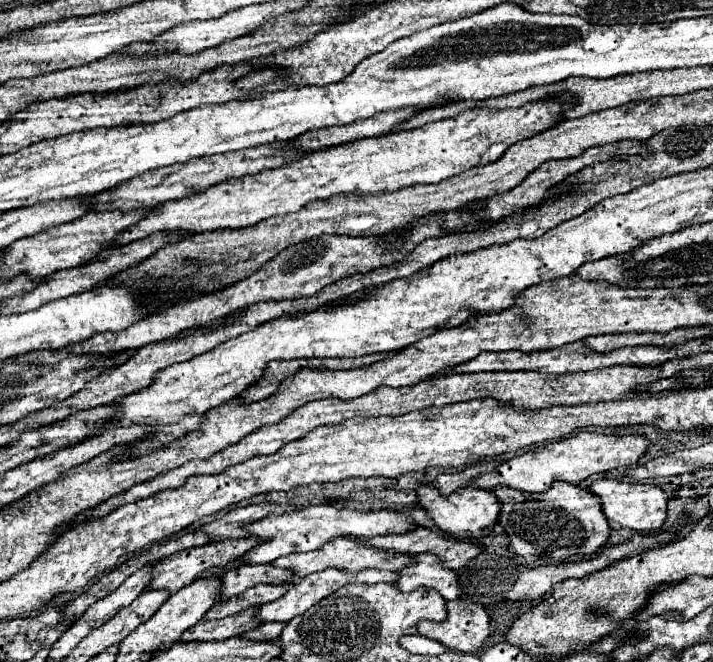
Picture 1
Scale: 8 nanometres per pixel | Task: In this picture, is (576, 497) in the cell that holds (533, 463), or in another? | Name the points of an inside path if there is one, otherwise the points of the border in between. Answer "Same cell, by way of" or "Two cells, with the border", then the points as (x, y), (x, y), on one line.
Two cells, with the border (493, 490), (497, 485), (504, 485), (519, 491), (540, 493), (549, 489), (557, 481), (579, 485)

